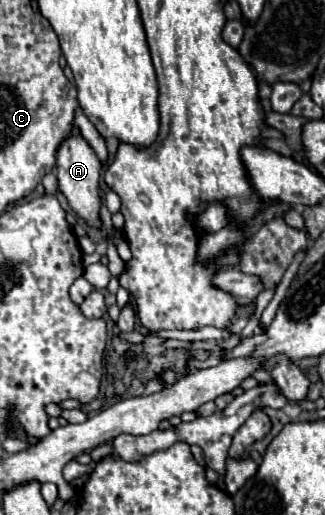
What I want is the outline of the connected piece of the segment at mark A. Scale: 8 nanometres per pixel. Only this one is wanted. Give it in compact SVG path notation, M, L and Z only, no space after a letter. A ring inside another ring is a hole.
M72 132L56 152L56 176L58 188L68 198L70 206L78 216L82 216L90 226L100 226L98 210L100 210L100 196L98 196L98 182L100 182L102 164L90 144L84 140L80 132Z

